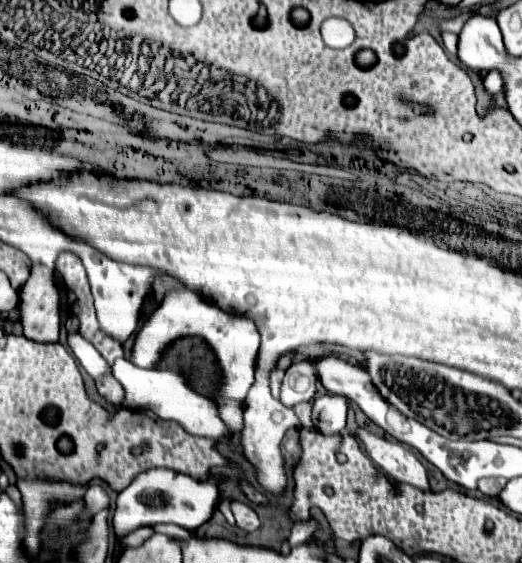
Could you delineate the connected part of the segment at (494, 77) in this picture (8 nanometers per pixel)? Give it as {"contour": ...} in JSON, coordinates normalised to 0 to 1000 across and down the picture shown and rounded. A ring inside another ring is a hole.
{"contour":[[[950,126],[935,130],[935,133],[927,137],[927,155],[931,155],[931,162],[935,162],[939,169],[958,165],[958,162],[962,162],[962,137],[958,137]]]}

